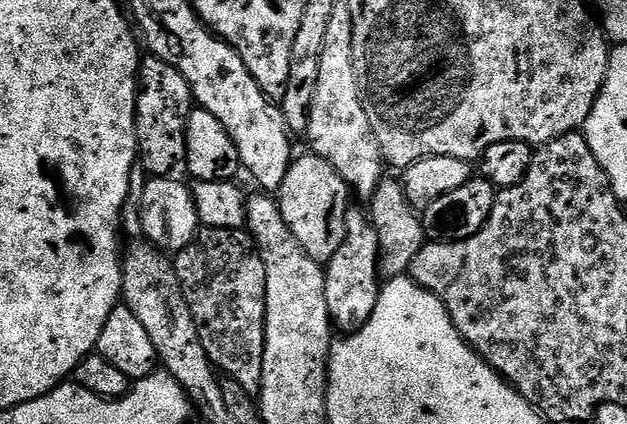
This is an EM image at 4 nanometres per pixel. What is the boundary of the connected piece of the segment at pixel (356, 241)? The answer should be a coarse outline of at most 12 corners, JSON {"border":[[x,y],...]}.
{"border":[[349,205],[346,240],[326,263],[326,304],[344,332],[374,316],[378,232]]}

